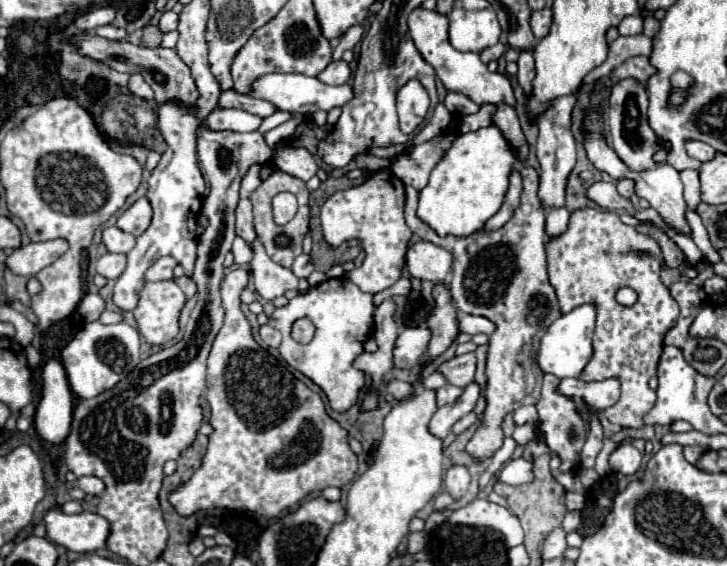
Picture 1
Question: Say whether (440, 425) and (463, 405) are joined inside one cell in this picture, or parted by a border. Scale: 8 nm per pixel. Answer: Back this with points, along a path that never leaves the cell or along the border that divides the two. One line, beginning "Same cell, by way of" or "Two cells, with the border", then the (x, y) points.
Same cell, by way of (452, 414)

